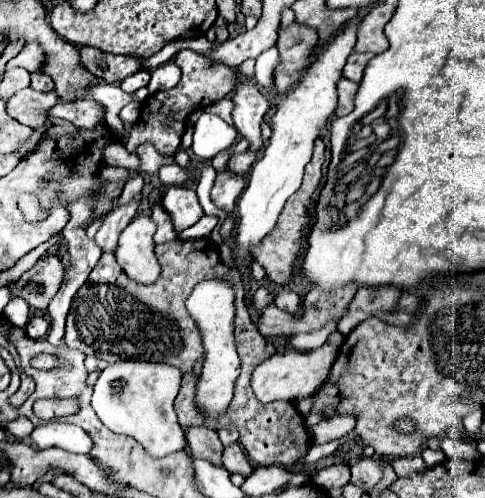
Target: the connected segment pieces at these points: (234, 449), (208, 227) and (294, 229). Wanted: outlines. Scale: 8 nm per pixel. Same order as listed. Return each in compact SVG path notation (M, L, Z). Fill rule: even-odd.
M239 443L225 447L225 451L223 451L223 467L227 467L229 473L239 473L243 477L249 477L253 473L253 465L245 457L245 453L241 451Z
M203 215L201 221L197 221L195 225L191 225L189 229L181 231L181 239L195 239L195 237L209 237L211 231L215 229L217 225L217 217L209 217L209 215Z
M321 139L315 141L315 151L313 151L313 159L309 161L309 165L305 167L305 177L303 177L303 185L301 189L289 197L289 201L285 203L283 211L281 211L281 217L277 221L277 229L273 229L273 233L265 235L265 241L261 241L261 245L257 247L257 253L255 255L255 261L261 263L261 267L267 271L267 277L275 283L287 283L291 279L291 267L293 267L293 261L297 259L299 255L299 249L301 249L301 233L303 233L303 227L307 225L307 205L311 201L311 195L313 191L317 189L319 181L321 181L321 169L323 169L323 161L325 161L325 143Z

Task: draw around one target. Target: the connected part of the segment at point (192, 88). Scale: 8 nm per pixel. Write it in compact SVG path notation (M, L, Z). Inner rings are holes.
M181 49L175 55L173 61L183 71L181 81L171 91L155 93L143 103L141 119L139 119L137 125L133 125L133 129L129 133L129 139L127 139L127 145L125 145L129 153L137 153L139 145L151 143L161 155L173 155L177 151L177 147L181 145L181 135L185 131L187 115L197 111L197 109L207 107L209 103L215 103L215 101L223 99L225 95L229 95L235 89L235 83L237 83L235 73L223 63L219 65L219 63L209 61L207 55L199 55L191 49Z

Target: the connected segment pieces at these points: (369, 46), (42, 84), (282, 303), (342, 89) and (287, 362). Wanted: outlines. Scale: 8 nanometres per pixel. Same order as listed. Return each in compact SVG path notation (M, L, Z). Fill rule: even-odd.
M381 1L379 5L375 5L359 23L357 29L357 43L355 43L355 51L371 51L371 53L383 53L389 47L389 41L383 33L383 27L387 25L387 21L391 19L393 11L395 11L395 3L389 1Z
M31 73L31 87L35 91L51 91L55 87L53 79L45 73Z
M281 289L279 293L273 295L275 297L275 305L287 313L297 313L299 311L299 305L301 305L301 299L297 293L291 293L289 289Z
M345 77L339 79L339 105L335 109L335 115L337 117L343 117L347 115L349 111L353 111L353 97L357 93L357 83L355 81L349 81Z
M323 345L319 349L305 351L305 353L303 351L275 353L273 357L263 361L253 371L253 377L251 377L253 393L261 403L271 403L271 401L277 401L277 399L299 403L301 399L313 395L317 391L317 385L321 385L321 381L325 381L325 373L329 373L329 369L335 361L335 355L337 355L335 345Z

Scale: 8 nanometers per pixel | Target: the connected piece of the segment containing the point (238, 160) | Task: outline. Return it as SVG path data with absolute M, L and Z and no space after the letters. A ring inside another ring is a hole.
M241 153L241 155L231 155L229 159L229 169L237 175L247 175L251 165L255 163L257 155L255 153Z

